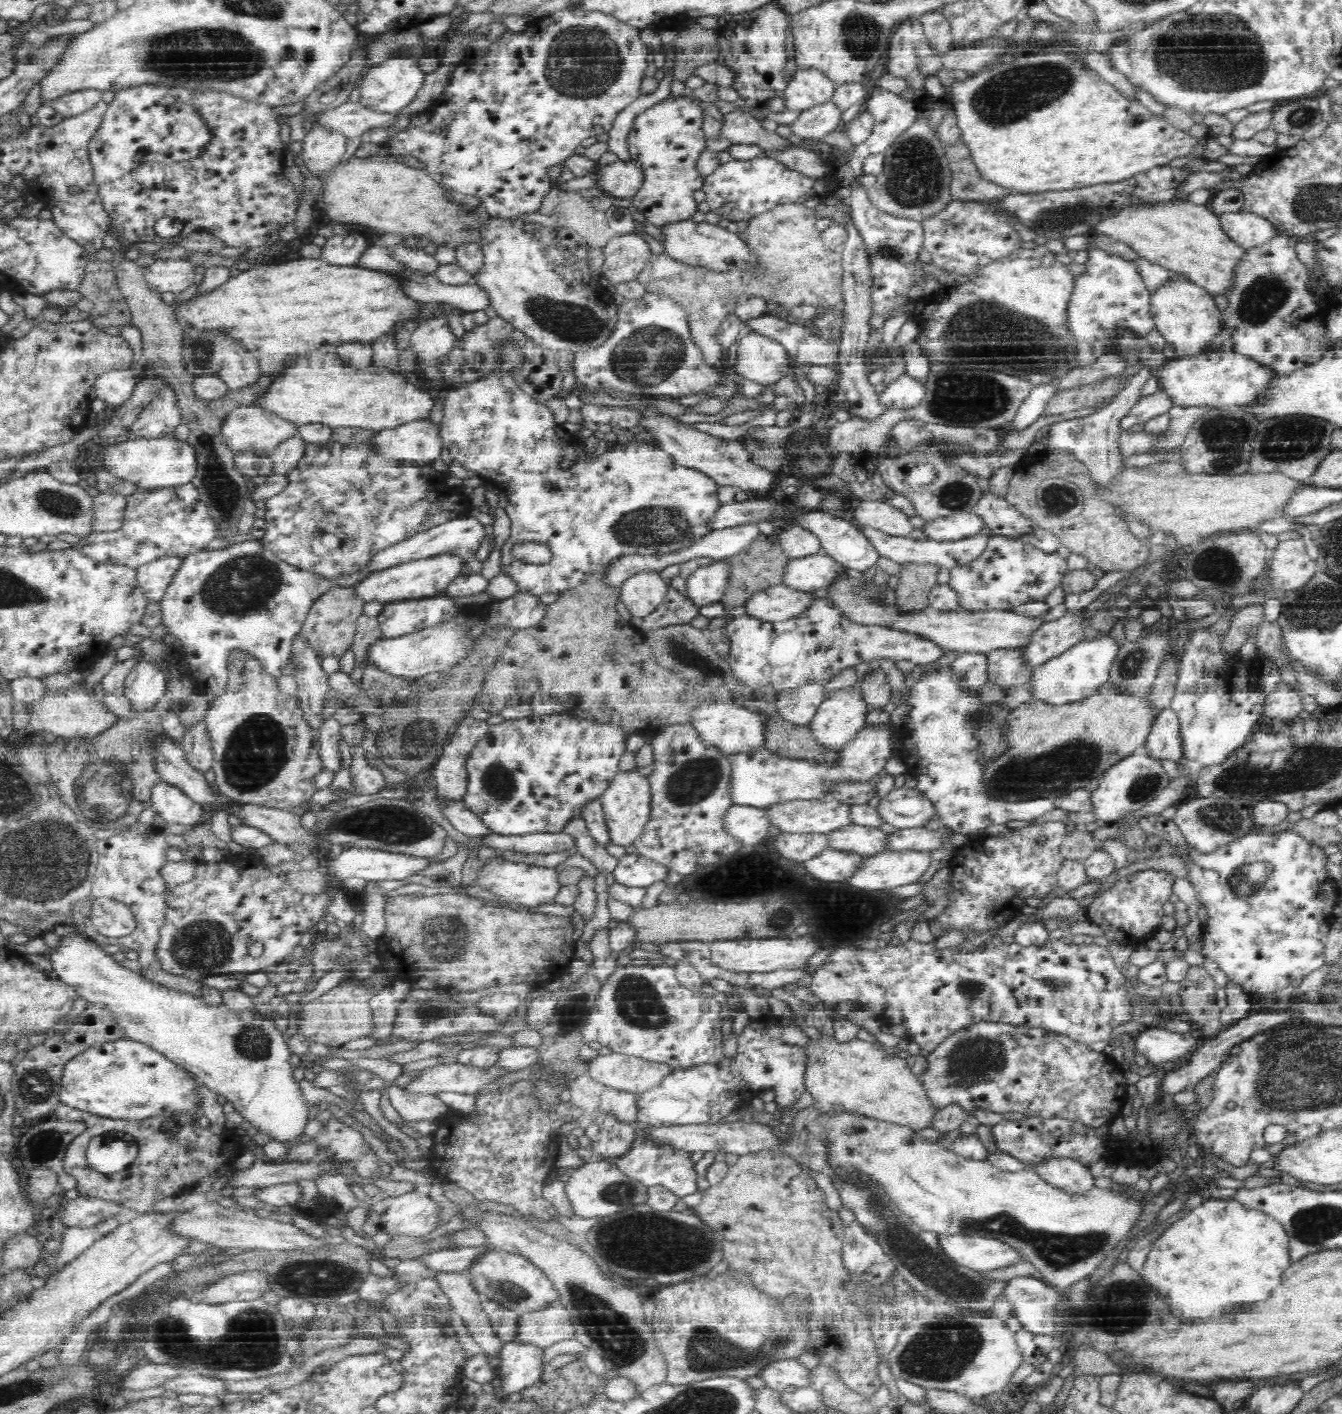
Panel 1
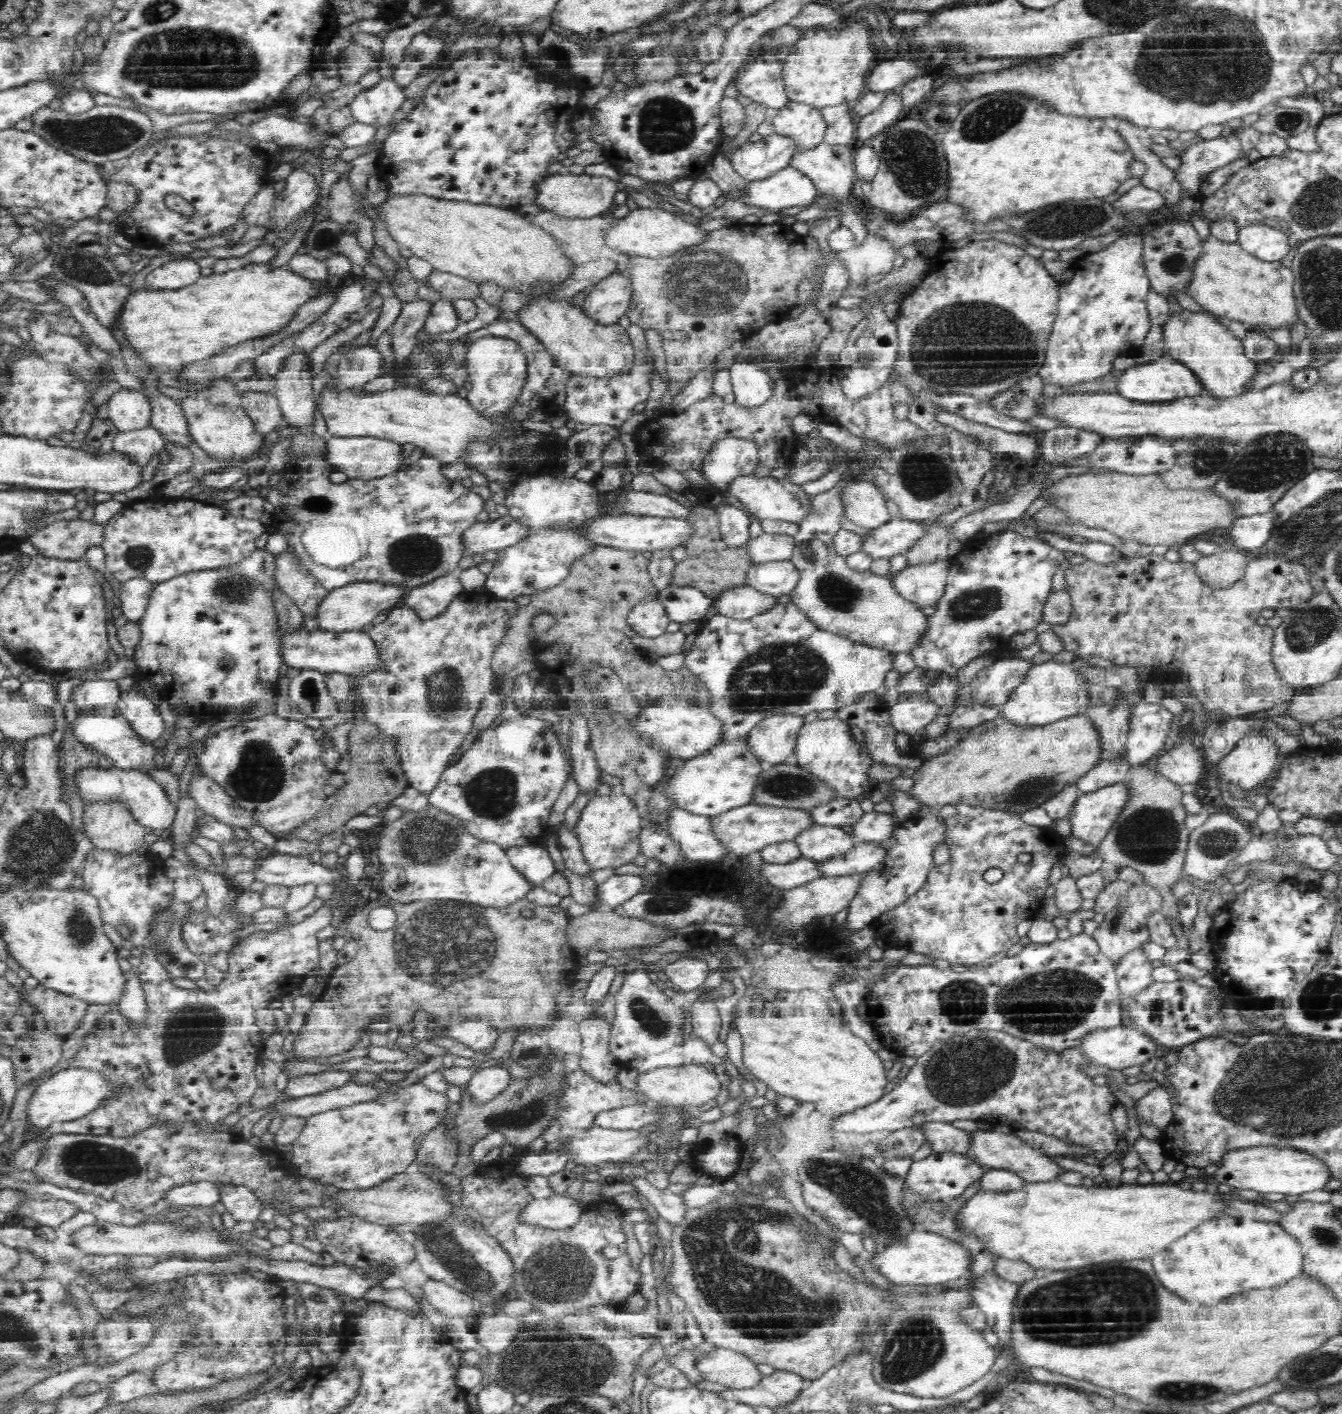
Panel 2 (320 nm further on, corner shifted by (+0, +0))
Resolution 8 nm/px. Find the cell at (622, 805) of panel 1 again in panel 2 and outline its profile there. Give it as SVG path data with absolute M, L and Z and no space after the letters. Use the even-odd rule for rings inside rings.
M616 790L610 795L594 796L582 812L582 818L576 826L575 834L585 852L586 860L596 869L604 869L608 866L624 866L632 862L637 854L640 854L640 845L638 844L638 835L643 824L642 808L634 802L634 799L626 794L618 794Z

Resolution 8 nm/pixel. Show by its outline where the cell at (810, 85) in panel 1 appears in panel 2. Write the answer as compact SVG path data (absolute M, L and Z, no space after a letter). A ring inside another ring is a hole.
M789 100L778 109L773 118L773 127L778 134L793 136L797 140L797 148L800 149L822 141L827 124L820 106Z

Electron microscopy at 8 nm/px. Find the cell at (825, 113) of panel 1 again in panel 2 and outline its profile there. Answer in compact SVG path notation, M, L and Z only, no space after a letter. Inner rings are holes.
M774 132L757 142L741 143L730 159L745 180L758 180L786 167L796 149L797 140L793 136Z

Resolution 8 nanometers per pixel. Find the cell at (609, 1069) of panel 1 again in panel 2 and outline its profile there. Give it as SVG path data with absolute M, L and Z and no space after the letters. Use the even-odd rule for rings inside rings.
M678 1065L677 1067L660 1067L642 1070L636 1076L636 1092L648 1101L673 1105L696 1105L703 1107L713 1104L721 1089L721 1082L714 1072L703 1065Z

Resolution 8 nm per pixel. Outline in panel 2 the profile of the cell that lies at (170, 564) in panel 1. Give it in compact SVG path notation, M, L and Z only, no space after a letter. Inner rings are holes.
M134 576L134 578L121 583L119 599L123 615L128 621L141 620L156 585L156 582L141 576Z

